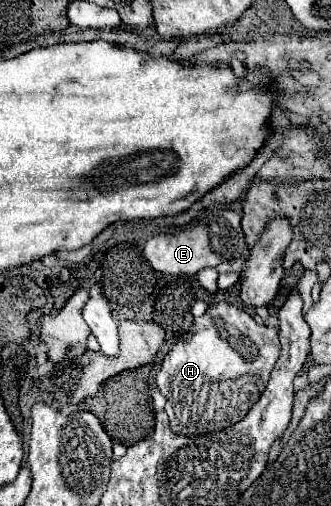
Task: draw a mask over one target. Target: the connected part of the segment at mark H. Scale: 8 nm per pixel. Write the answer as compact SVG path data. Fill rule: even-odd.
M221 301L211 305L203 317L193 317L191 329L173 347L161 363L159 391L167 399L165 413L171 419L171 431L197 437L239 423L259 401L279 359L279 331L259 325L243 309ZM227 337L231 339L229 351Z

